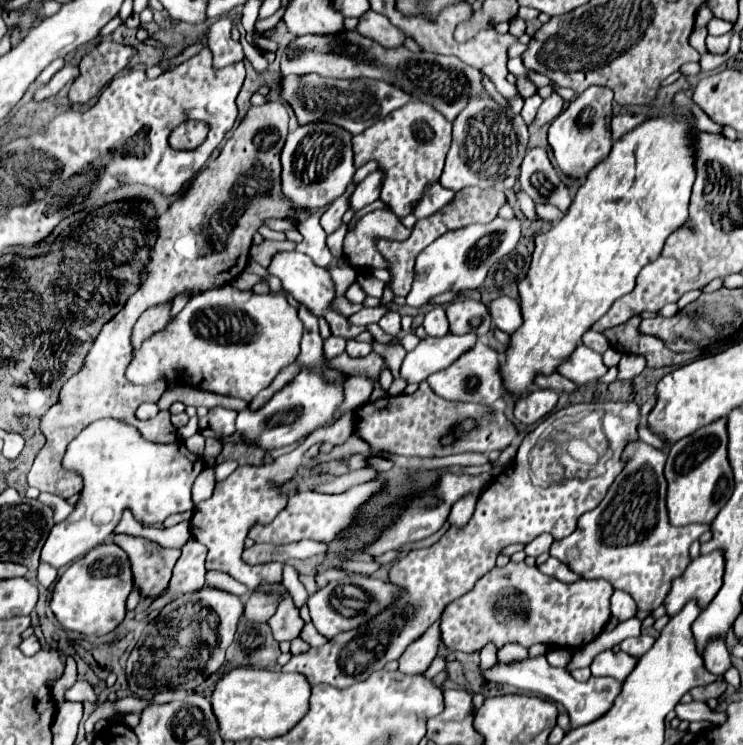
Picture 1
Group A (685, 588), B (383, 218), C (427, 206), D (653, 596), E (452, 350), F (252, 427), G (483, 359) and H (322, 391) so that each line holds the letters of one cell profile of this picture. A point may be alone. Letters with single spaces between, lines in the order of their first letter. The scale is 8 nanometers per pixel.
A
B
C
D
E
F H
G

